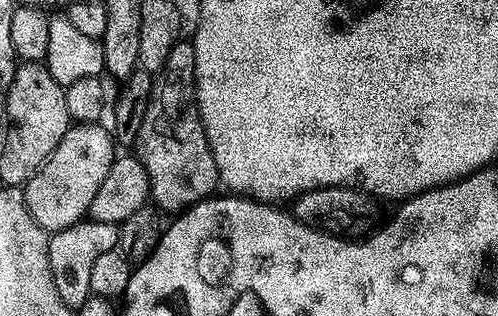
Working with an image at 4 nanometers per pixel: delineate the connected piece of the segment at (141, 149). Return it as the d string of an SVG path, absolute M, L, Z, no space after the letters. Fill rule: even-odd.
M181 38L173 50L169 50L169 59L154 77L154 82L149 110L145 110L145 122L141 122L141 134L137 134L133 152L150 176L154 207L162 208L167 214L178 214L184 208L206 200L221 184L195 97L197 58L190 39Z

